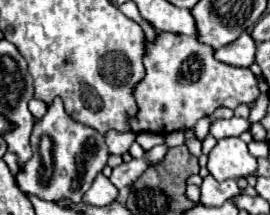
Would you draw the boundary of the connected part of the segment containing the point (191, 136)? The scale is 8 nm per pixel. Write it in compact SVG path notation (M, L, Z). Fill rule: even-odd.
M192 129L185 131L185 144L192 155L199 157L202 154L202 144L195 137L194 131Z

